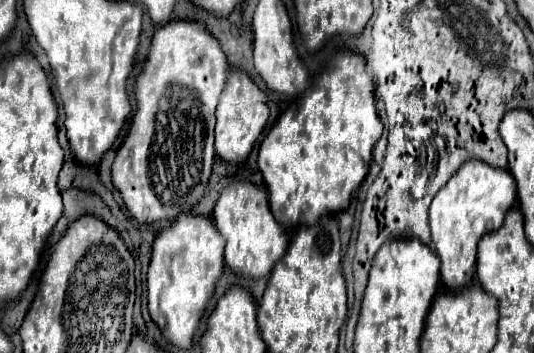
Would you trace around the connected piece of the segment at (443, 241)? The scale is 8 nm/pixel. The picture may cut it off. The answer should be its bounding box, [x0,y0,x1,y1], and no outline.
[429,159,517,289]

